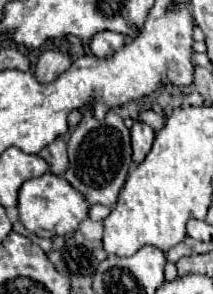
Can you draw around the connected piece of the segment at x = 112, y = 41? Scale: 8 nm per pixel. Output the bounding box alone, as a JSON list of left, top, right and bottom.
[91,31,127,59]

